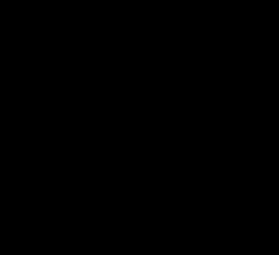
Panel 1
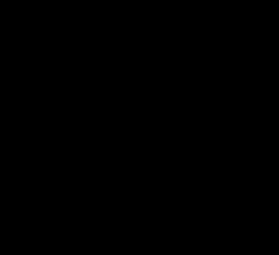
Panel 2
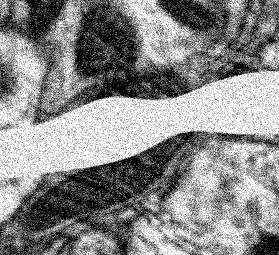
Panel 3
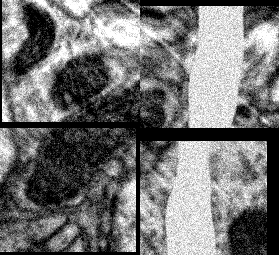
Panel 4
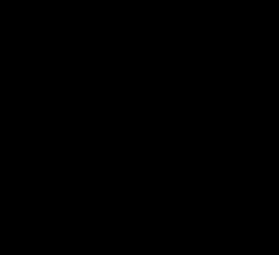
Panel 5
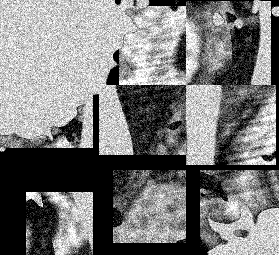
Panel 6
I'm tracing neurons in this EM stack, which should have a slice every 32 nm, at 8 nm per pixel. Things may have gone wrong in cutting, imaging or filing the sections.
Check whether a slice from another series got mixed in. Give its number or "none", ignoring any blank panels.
none

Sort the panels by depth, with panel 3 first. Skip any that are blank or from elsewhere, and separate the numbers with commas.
3, 6, 4

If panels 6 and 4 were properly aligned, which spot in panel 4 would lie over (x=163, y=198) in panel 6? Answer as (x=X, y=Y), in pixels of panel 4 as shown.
(x=237, y=148)

